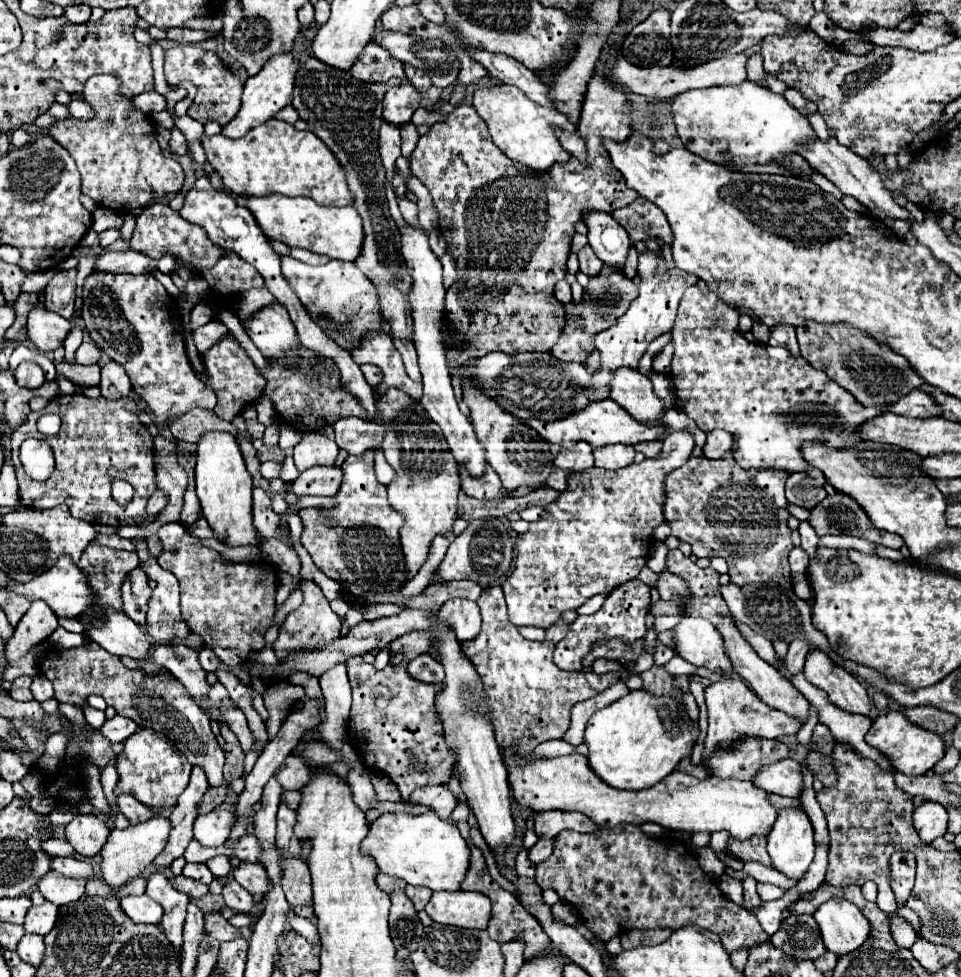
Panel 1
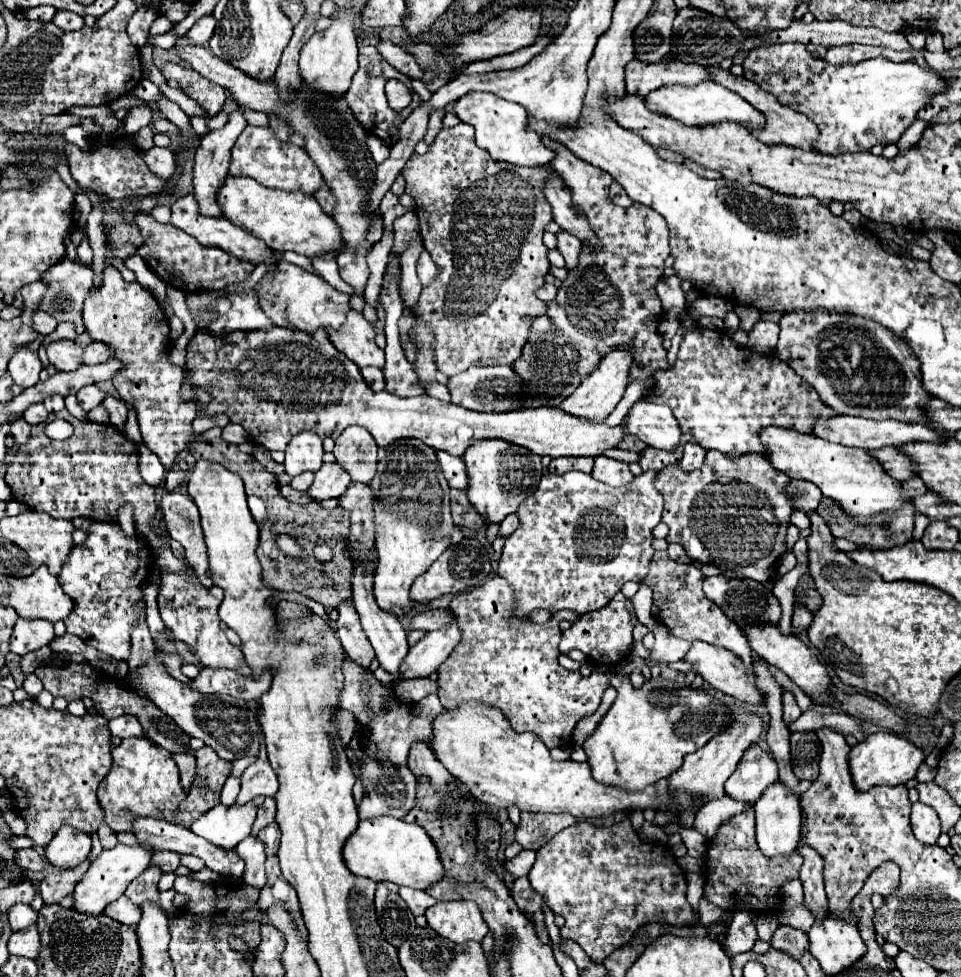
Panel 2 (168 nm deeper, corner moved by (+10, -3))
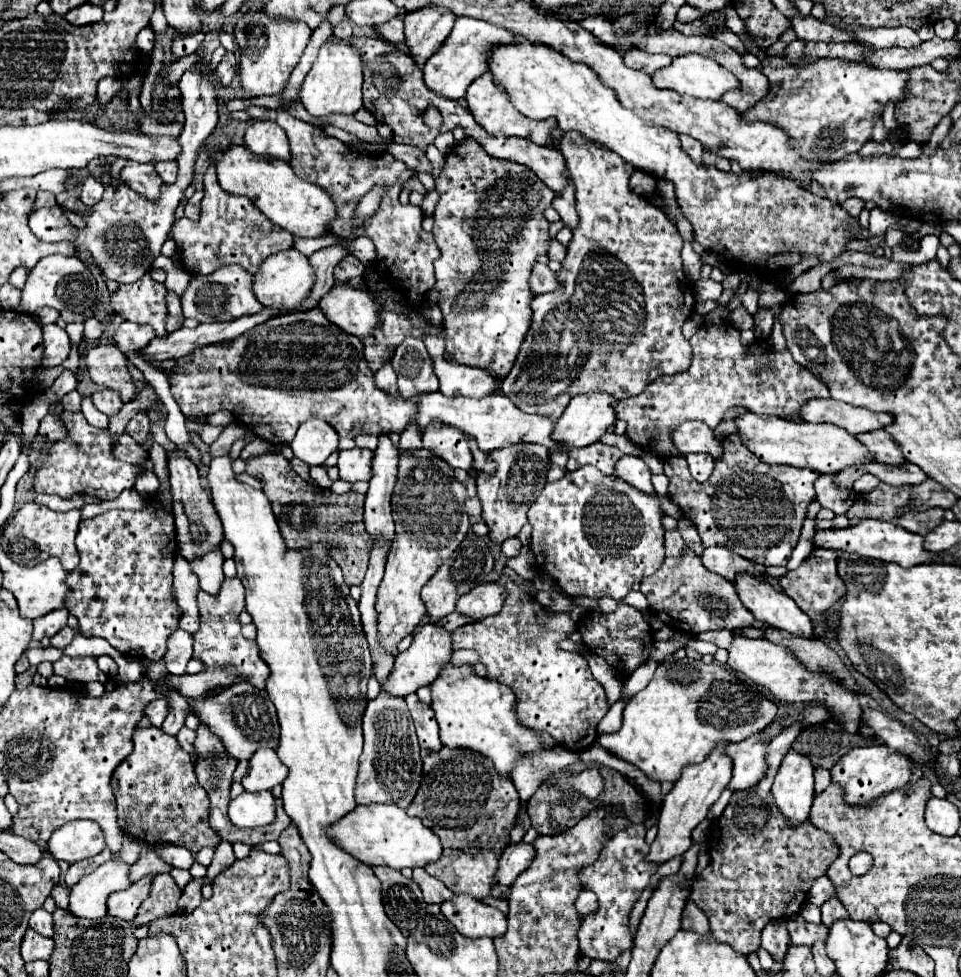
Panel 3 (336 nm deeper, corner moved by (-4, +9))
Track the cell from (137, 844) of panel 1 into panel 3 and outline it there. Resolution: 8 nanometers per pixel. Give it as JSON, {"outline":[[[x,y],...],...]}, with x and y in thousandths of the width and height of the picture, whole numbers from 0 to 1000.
{"outline":[[[114,879],[98,894],[85,898],[77,908],[73,908],[71,932],[85,941],[104,941],[110,937],[110,920],[135,906],[133,900],[135,885],[129,881]]]}

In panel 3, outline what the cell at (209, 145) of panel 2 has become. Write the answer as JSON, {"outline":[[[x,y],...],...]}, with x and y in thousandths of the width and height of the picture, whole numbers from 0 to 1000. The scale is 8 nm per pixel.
{"outline":[[[216,173],[212,179],[212,212],[208,226],[200,230],[200,226],[191,224],[183,226],[179,232],[179,243],[189,253],[189,271],[198,281],[216,281],[233,271],[252,271],[258,279],[266,279],[268,271],[285,259],[298,257],[304,253],[306,243],[289,234],[273,216],[264,212],[262,206],[254,206],[254,202],[231,198],[231,191],[227,189],[225,175]]]}

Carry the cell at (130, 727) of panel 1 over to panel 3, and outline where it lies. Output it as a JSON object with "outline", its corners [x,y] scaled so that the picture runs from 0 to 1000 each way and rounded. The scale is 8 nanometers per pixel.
{"outline":[[[171,713],[171,715],[162,715],[162,718],[158,718],[158,720],[152,724],[152,734],[158,738],[160,744],[166,744],[169,738],[173,736],[175,726],[177,726],[177,718],[173,718],[173,713]]]}

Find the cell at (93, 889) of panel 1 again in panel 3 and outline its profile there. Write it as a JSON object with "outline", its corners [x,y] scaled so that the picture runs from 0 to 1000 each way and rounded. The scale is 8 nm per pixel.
{"outline":[[[58,906],[58,908],[54,910],[54,920],[56,920],[58,928],[69,930],[69,928],[71,928],[71,918],[73,918],[73,910],[71,910],[71,908]]]}

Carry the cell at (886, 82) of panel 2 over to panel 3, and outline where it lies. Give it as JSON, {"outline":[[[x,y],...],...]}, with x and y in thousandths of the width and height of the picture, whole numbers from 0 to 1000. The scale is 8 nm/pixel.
{"outline":[[[828,40],[820,46],[818,60],[803,58],[793,62],[791,73],[801,83],[801,99],[797,99],[793,107],[785,107],[785,112],[772,116],[772,120],[776,120],[776,124],[801,124],[801,128],[818,132],[818,136],[822,136],[822,140],[830,144],[830,155],[835,157],[835,161],[839,161],[839,165],[872,165],[882,157],[893,155],[907,140],[909,118],[918,116],[924,103],[930,103],[934,107],[937,99],[943,95],[945,75],[928,71],[909,71],[878,60],[853,60],[849,64],[828,67],[826,62],[835,56],[835,50],[837,42]]]}

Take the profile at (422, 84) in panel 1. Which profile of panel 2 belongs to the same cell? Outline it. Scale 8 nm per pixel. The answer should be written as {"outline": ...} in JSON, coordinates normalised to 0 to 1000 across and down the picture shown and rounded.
{"outline":[[[395,42],[395,44],[391,46],[391,50],[395,52],[395,56],[398,56],[408,69],[412,69],[412,71],[414,71],[416,75],[420,75],[422,79],[427,79],[427,81],[439,81],[439,73],[437,73],[437,69],[433,67],[431,58],[429,58],[427,54],[422,54],[418,48],[410,46],[408,42]]]}

